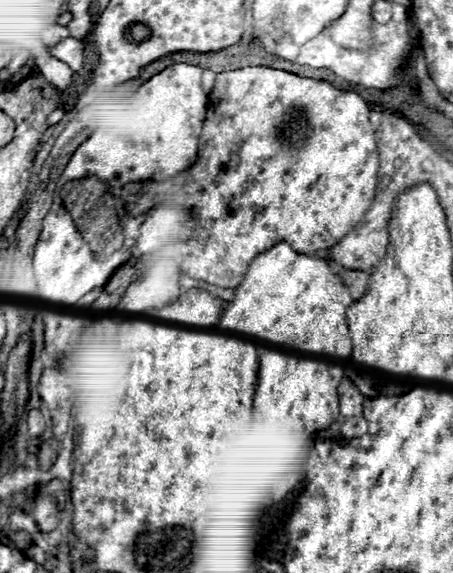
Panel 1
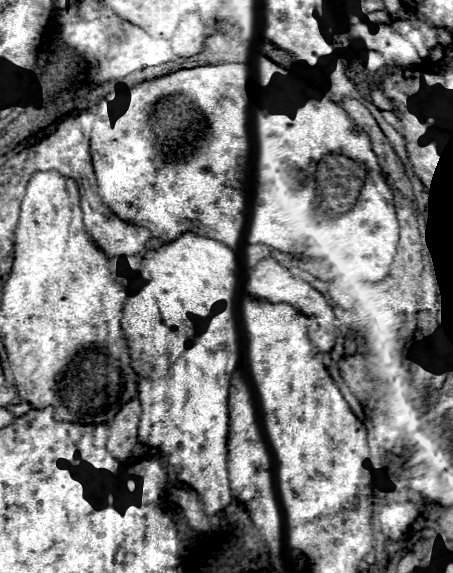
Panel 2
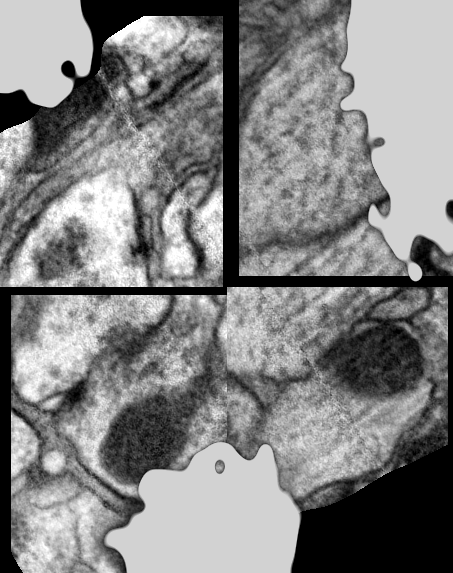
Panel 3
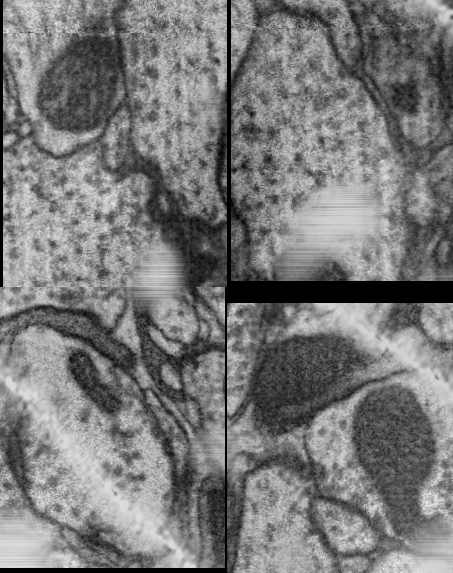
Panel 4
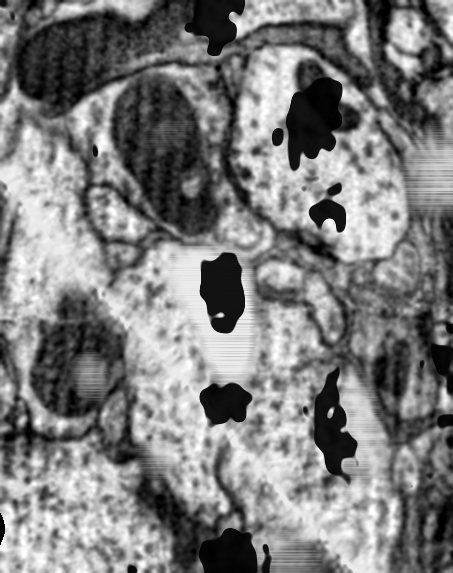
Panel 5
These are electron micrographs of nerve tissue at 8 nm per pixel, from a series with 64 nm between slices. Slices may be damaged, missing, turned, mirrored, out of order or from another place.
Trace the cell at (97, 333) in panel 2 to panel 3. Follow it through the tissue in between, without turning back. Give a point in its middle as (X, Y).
(342, 422)

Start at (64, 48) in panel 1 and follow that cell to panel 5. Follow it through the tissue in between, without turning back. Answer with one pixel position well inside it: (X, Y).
(409, 30)

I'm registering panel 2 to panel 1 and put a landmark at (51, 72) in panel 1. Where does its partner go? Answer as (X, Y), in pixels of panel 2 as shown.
(378, 57)

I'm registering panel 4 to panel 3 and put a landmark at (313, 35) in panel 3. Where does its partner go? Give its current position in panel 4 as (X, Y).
(394, 198)

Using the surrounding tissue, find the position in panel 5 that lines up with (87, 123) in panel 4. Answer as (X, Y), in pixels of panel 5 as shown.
(82, 410)

